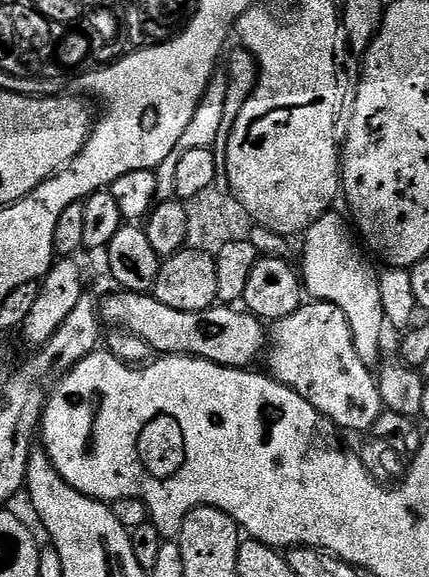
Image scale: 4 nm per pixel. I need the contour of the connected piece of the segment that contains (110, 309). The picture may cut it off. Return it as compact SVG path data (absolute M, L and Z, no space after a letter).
M117 292L112 294L102 306L102 318L105 323L114 322L119 329L128 331L134 337L138 337L147 343L149 351L157 350L160 356L183 354L186 358L201 358L210 360L219 366L229 368L248 368L256 357L263 355L266 350L266 326L259 318L249 314L240 308L233 308L228 304L217 304L199 310L198 312L182 312L178 308L169 308L168 305L159 302L151 293L127 293Z

